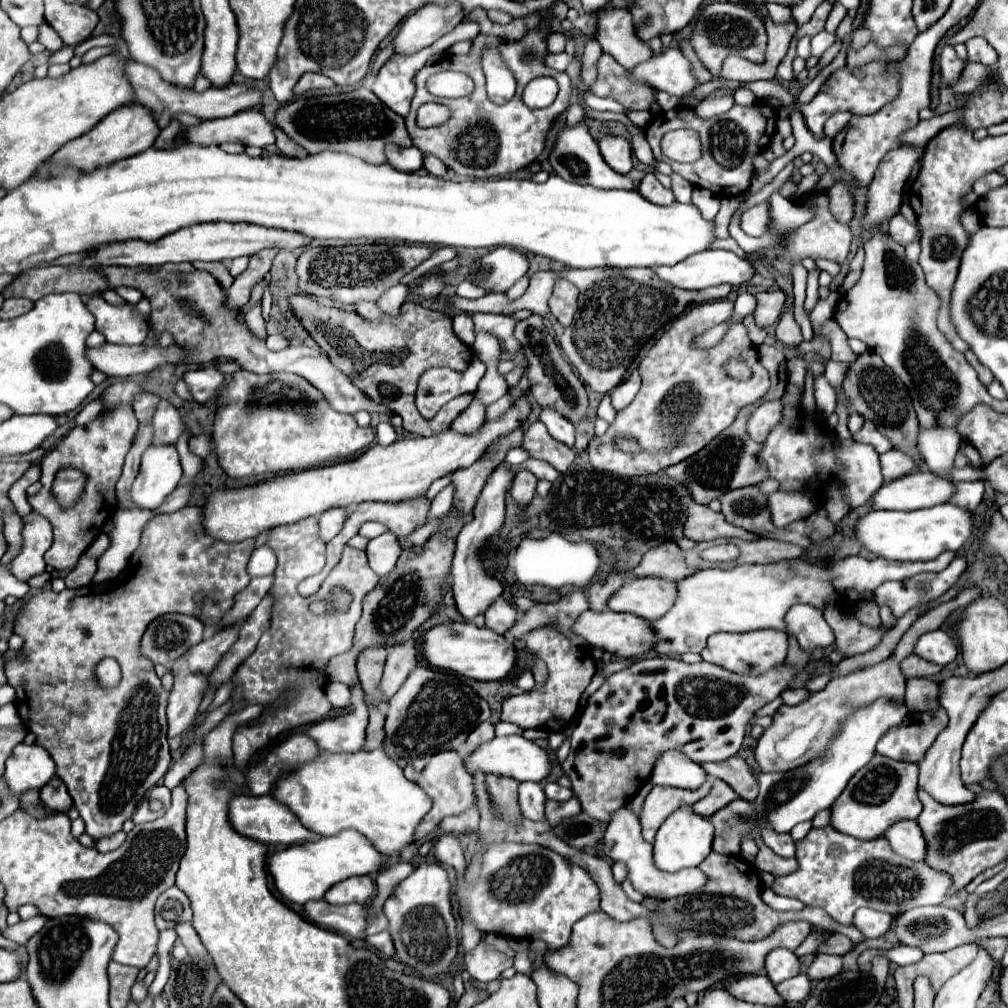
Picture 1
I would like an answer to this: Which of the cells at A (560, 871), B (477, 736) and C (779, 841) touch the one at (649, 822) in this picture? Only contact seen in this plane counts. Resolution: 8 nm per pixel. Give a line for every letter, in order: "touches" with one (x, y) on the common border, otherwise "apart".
A: apart
B: apart
C: apart

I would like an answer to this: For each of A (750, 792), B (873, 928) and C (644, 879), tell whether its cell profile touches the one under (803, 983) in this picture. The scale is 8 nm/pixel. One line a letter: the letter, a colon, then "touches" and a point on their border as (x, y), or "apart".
A: apart
B: apart
C: apart

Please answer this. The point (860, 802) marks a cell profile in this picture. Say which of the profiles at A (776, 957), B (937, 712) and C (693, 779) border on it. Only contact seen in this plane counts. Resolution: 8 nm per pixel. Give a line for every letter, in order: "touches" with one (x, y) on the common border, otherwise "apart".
A: apart
B: touches (896, 759)
C: apart

